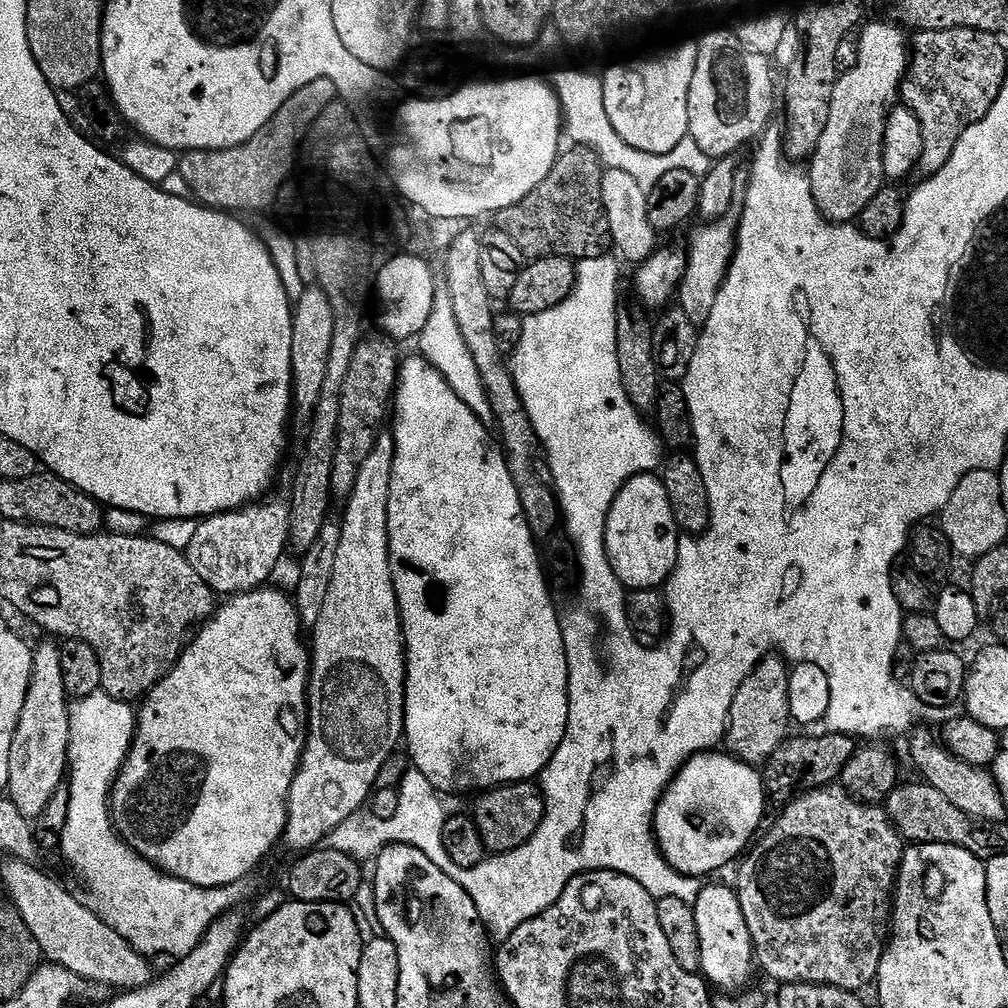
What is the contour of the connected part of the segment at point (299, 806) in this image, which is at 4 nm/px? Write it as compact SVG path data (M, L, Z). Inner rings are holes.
M382 434L374 442L374 448L362 462L362 470L358 470L358 482L354 482L354 490L347 497L344 508L344 520L339 521L342 530L342 542L338 542L338 555L334 561L334 578L330 578L330 590L326 594L326 602L322 606L322 618L318 618L314 631L310 636L310 679L308 682L308 740L304 744L304 757L296 768L296 777L290 786L288 795L288 825L284 828L283 843L292 848L308 850L322 836L329 837L338 825L350 814L363 809L369 803L374 789L377 787L379 772L383 764L397 751L396 743L401 743L404 734L404 682L406 679L406 649L404 647L404 626L400 623L400 607L392 581L390 570L390 550L388 549L388 503L390 502L390 478L394 470L394 454L396 440L391 434Z

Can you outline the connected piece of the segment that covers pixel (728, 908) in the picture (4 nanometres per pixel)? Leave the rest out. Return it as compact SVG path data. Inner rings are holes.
M707 884L701 887L694 901L696 921L698 922L698 938L700 939L699 971L706 977L709 985L720 990L740 990L752 976L754 968L754 949L750 926L746 926L746 918L742 914L740 893L735 887L727 888L724 884Z

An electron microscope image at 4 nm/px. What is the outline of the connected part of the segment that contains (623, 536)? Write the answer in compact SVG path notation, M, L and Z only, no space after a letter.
M656 474L630 477L610 506L604 539L610 566L625 589L667 585L678 562L681 535L663 479Z

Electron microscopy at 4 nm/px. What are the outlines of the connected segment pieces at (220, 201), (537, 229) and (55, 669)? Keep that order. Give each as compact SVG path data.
M328 80L310 82L310 86L302 86L298 94L294 94L242 146L234 146L226 150L194 150L180 156L178 171L186 182L189 193L203 207L215 208L218 212L244 214L240 212L260 212L263 208L271 209L276 196L289 183L292 167L297 167L302 145L308 135L308 129L314 121L327 110L337 99L336 87Z
M572 146L561 151L556 165L514 206L495 213L495 227L522 250L525 261L531 262L561 256L573 262L605 255L610 248L608 223L600 198L602 165L588 148Z
M35 645L32 655L32 682L28 687L26 702L22 706L22 714L16 727L16 737L12 743L11 791L21 801L29 800L32 804L43 806L48 803L50 794L54 794L54 790L58 790L65 783L66 773L70 768L69 705L70 693L64 681L64 655L61 652L61 645Z

